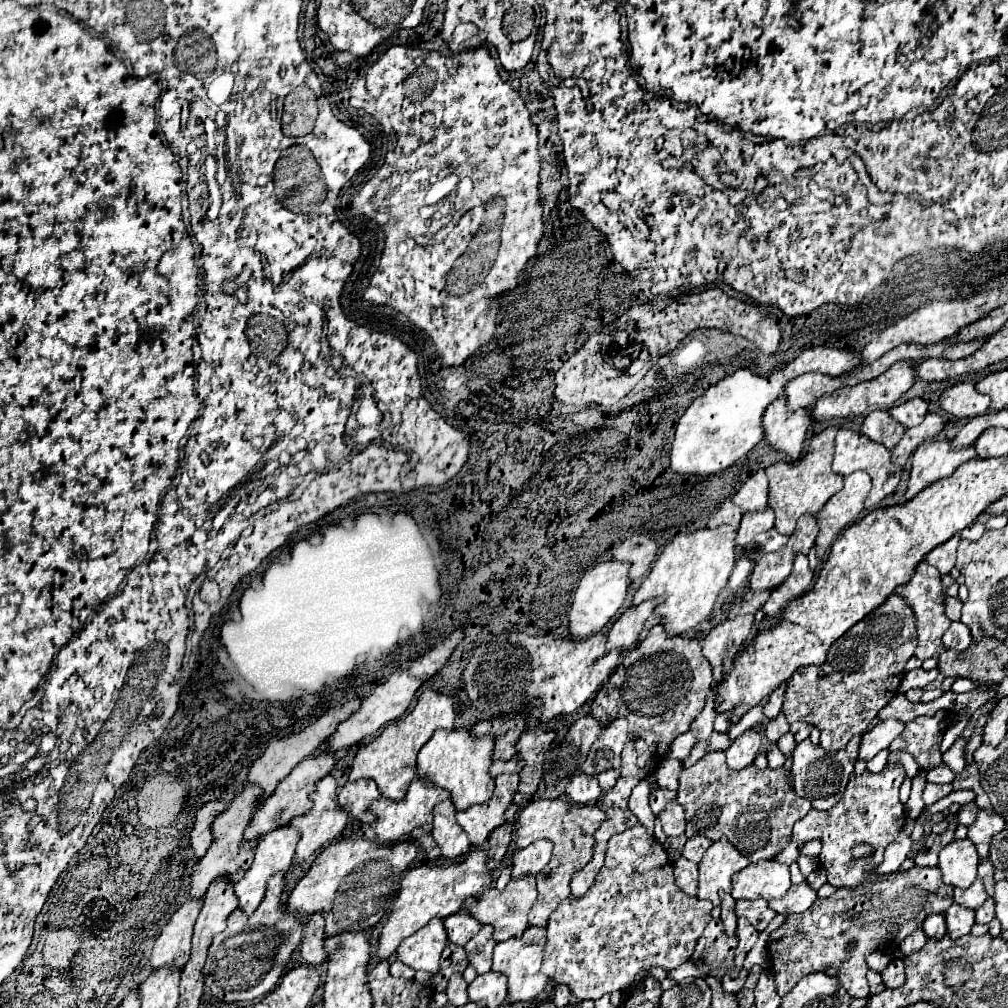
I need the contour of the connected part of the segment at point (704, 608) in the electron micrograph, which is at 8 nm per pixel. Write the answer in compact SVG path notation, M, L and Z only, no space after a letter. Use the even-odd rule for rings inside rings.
M721 525L719 529L699 529L699 531L693 531L693 533L673 537L673 541L663 549L663 553L653 563L651 573L645 577L645 581L637 589L637 593L633 597L633 605L639 605L643 599L657 599L657 597L663 595L665 601L659 603L653 613L663 617L661 623L663 623L667 635L675 637L675 635L685 635L685 633L697 629L709 617L709 613L713 611L715 599L717 599L719 591L727 585L727 579L729 579L729 575L733 571L737 559L735 553L736 544L733 541L735 535L737 535L737 531L733 527Z

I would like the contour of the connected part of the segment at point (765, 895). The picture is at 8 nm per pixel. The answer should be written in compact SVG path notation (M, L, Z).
M759 861L747 865L741 873L733 877L733 891L735 899L777 899L787 893L791 887L789 867L777 861Z

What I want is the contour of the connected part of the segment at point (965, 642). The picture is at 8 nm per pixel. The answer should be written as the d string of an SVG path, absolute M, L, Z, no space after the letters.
M953 621L951 627L945 631L943 635L943 645L947 649L955 649L955 651L963 651L971 645L971 635L969 635L969 627L965 627L965 623L961 621Z

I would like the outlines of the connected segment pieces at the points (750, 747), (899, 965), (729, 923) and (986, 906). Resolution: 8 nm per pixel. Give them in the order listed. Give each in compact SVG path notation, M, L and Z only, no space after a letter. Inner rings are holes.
M747 729L725 751L727 765L731 769L743 769L743 767L753 763L753 759L759 753L759 749L761 749L761 735L759 735L759 731L757 729Z
M894 959L889 967L881 973L883 983L887 989L897 989L905 985L905 965L902 959Z
M725 895L721 899L721 923L725 927L725 935L735 935L735 921L737 921L737 915L735 915L735 899L731 895Z
M987 897L987 901L975 911L975 921L989 923L993 917L995 917L995 901L993 901L993 897Z

